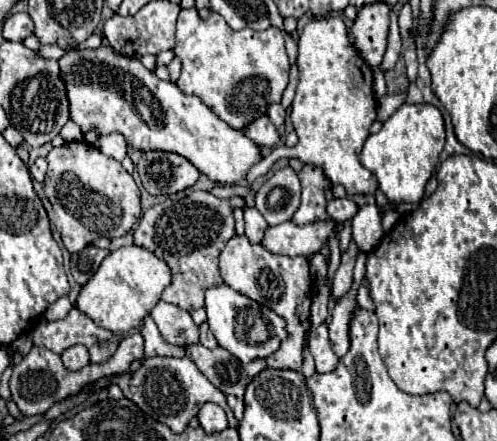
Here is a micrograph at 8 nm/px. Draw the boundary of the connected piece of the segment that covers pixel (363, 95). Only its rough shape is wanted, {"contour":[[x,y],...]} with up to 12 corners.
{"contour":[[339,17],[305,25],[291,121],[301,159],[375,195],[359,151],[377,117],[371,67]]}

